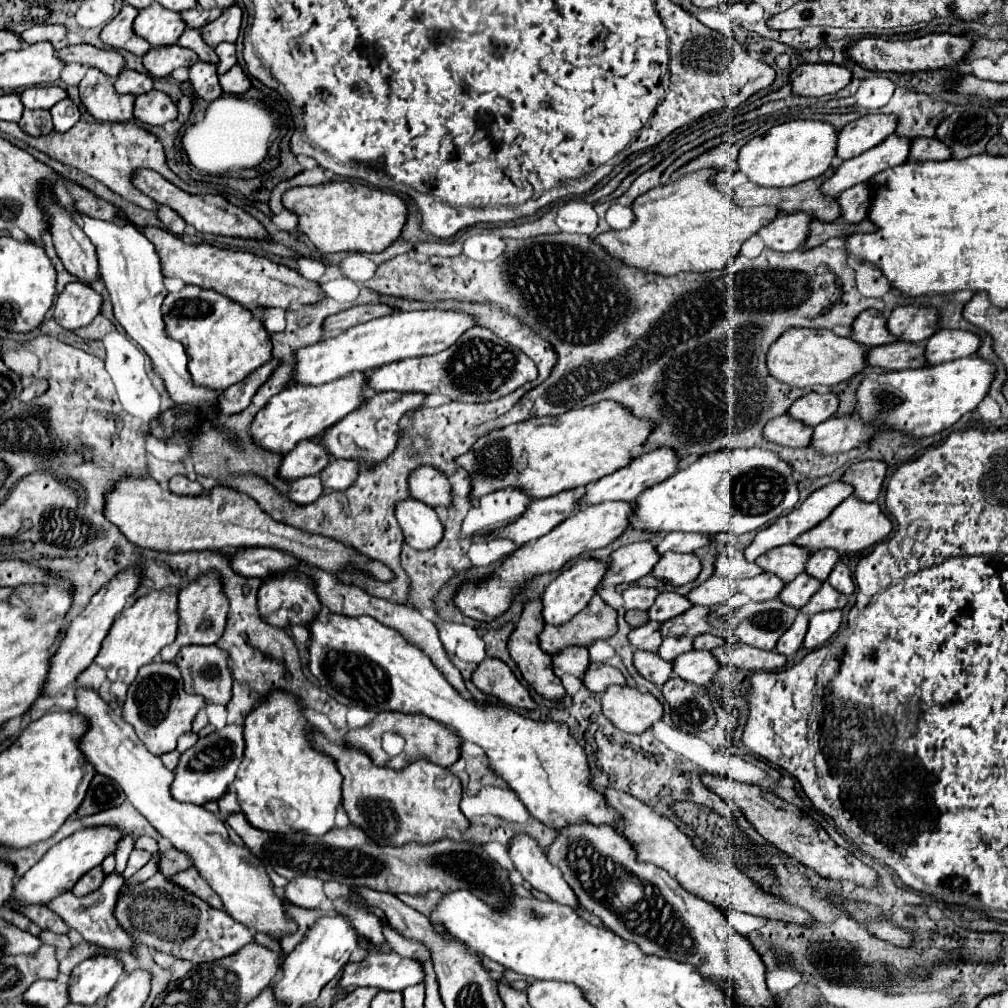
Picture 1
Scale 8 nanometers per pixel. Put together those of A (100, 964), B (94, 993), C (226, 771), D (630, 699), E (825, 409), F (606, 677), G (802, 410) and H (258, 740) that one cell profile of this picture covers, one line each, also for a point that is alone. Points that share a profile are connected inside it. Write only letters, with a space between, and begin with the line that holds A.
A B
C
D
E G
F
H

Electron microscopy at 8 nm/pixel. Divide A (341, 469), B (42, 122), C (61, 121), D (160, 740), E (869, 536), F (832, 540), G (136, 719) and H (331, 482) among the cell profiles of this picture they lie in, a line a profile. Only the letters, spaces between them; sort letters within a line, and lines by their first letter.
A H
B
C
D G
E F

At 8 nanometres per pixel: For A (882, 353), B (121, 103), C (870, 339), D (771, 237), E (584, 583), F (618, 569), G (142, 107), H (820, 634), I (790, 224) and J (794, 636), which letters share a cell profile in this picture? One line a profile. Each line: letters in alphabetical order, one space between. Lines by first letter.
A
B
C
D I
E
F
G
H
J

